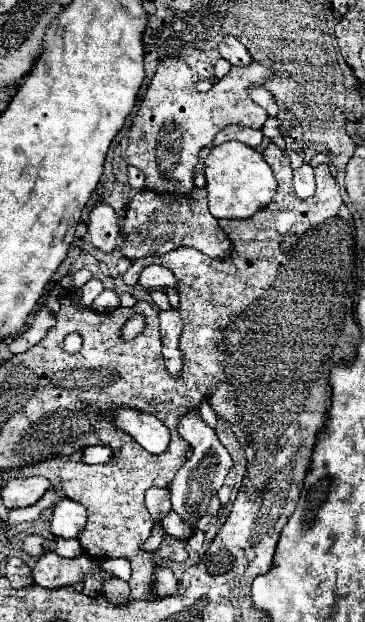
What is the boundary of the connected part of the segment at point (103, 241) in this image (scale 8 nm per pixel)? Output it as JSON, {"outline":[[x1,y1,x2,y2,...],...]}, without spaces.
{"outline":[[98,203,92,213,90,213,90,223,88,223,88,233,92,239,92,245,102,249,104,253,112,253,116,249,118,241,118,217,114,209,106,203]]}

